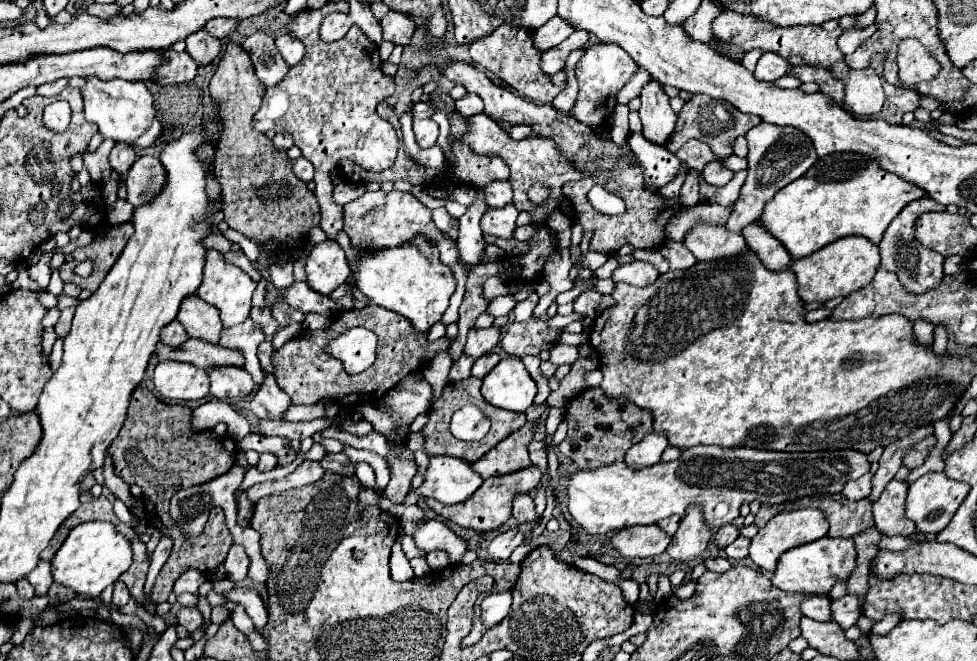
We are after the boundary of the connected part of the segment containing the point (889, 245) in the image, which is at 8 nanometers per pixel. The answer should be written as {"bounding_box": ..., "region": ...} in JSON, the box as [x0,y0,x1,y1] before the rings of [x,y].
{"bounding_box":[878,197,946,293],"region":[[[924,197],[924,199],[918,199],[916,203],[910,203],[908,207],[904,207],[904,211],[900,211],[900,215],[890,223],[888,231],[884,233],[884,239],[878,243],[880,247],[880,255],[882,255],[882,267],[888,269],[888,271],[894,271],[900,279],[900,283],[904,285],[904,289],[912,291],[912,293],[926,293],[928,289],[932,287],[938,287],[942,277],[944,277],[944,271],[942,271],[942,261],[944,257],[928,247],[924,247],[922,243],[916,241],[914,237],[914,223],[916,219],[922,215],[922,213],[928,213],[928,211],[944,211],[946,207],[936,203],[934,199],[930,197]]]}

